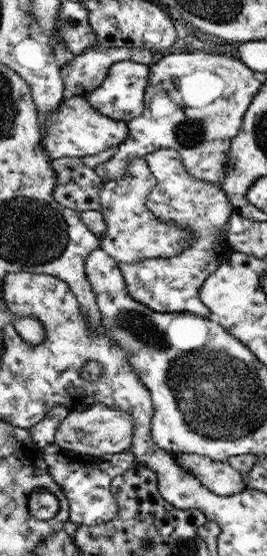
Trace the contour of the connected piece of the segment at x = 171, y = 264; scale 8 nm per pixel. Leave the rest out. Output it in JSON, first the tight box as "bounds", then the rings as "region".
{"bounds":[119,149,235,318],"region":[[[159,149],[144,157],[145,162],[149,163],[149,170],[156,177],[156,188],[148,196],[146,205],[165,223],[191,231],[191,242],[179,257],[145,263],[143,275],[139,262],[119,263],[129,297],[150,305],[157,313],[190,313],[207,318],[211,315],[211,309],[201,299],[200,288],[233,253],[226,235],[228,221],[235,206],[225,195],[221,185],[194,179],[189,170],[185,170],[184,159],[175,149]]]}

